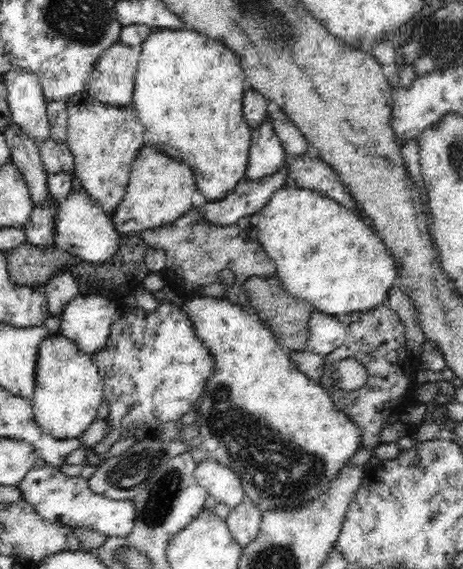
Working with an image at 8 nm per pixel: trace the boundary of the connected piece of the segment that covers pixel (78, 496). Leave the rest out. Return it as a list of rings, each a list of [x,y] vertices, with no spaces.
[[[38,459],[35,467],[16,486],[23,494],[23,500],[30,503],[37,513],[49,523],[65,527],[86,527],[102,535],[115,538],[128,537],[136,523],[135,506],[132,501],[115,501],[90,490],[88,481],[81,476],[67,477],[55,466]]]

